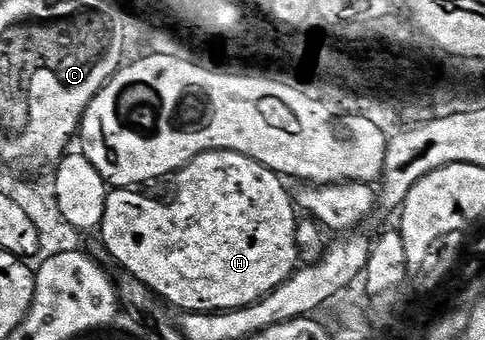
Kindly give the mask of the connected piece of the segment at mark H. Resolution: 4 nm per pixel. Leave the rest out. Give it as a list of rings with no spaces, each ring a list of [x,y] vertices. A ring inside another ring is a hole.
[[[206,151],[193,161],[186,163],[174,176],[175,192],[171,195],[171,203],[162,203],[159,199],[154,199],[151,195],[142,195],[139,189],[111,189],[107,192],[105,201],[105,217],[101,234],[103,243],[107,246],[107,251],[124,267],[123,271],[132,275],[137,281],[143,282],[149,290],[153,291],[164,304],[172,303],[175,307],[180,307],[180,312],[210,313],[212,311],[232,311],[238,307],[248,307],[259,299],[264,299],[273,289],[277,289],[292,275],[299,263],[298,249],[295,244],[295,229],[297,224],[297,208],[293,202],[292,192],[287,187],[280,176],[276,175],[265,165],[245,157],[241,153],[232,151]]]

